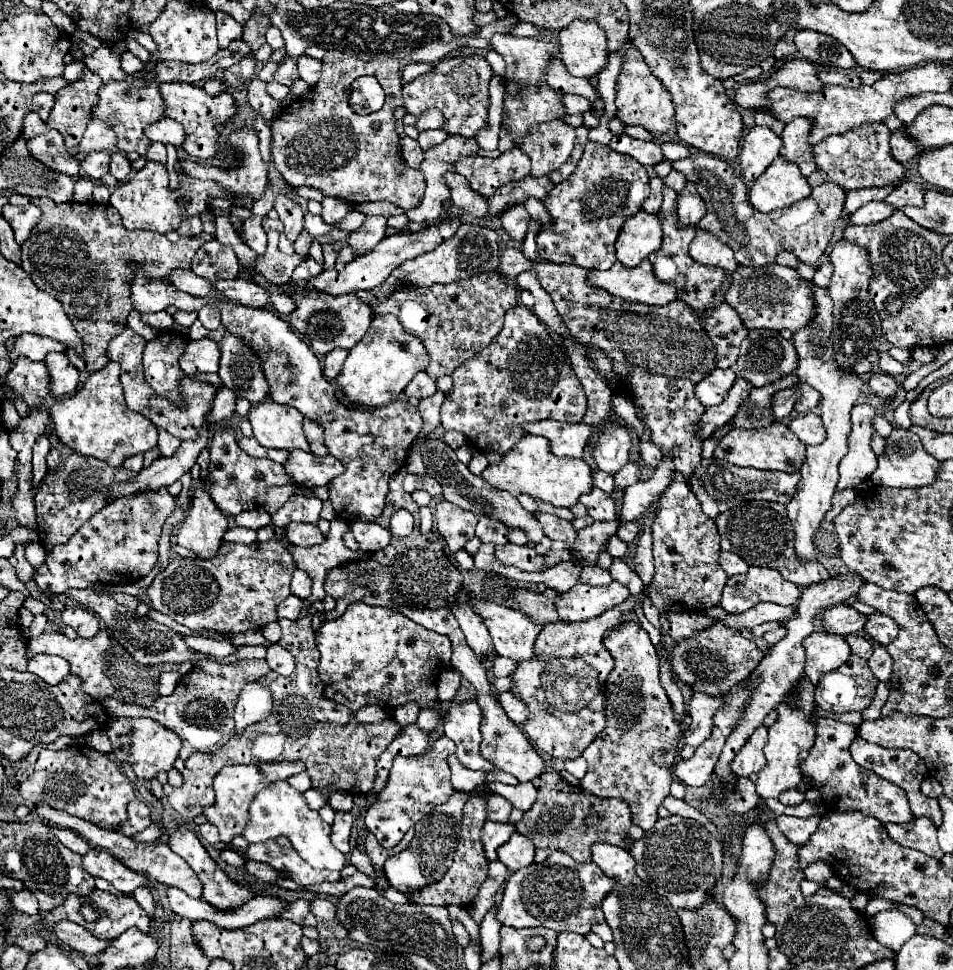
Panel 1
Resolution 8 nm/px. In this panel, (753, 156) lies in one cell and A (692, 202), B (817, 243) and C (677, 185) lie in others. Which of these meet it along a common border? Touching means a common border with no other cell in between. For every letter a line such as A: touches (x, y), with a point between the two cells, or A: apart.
A: apart
B: touches (740, 175)
C: apart

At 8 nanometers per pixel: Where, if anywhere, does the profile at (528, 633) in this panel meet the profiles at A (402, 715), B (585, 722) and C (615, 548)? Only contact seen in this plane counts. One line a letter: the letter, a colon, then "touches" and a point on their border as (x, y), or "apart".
A: apart
B: touches (533, 646)
C: apart

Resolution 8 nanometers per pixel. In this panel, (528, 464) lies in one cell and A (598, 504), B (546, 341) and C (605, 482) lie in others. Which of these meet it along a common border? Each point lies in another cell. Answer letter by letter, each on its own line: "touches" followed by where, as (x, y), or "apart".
A: touches (585, 493)
B: touches (513, 446)
C: touches (592, 477)

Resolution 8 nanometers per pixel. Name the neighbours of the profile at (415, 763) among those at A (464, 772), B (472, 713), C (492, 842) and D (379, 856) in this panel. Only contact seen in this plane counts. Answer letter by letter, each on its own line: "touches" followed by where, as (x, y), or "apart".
A: touches (450, 769)
B: touches (452, 742)
C: apart
D: touches (378, 841)

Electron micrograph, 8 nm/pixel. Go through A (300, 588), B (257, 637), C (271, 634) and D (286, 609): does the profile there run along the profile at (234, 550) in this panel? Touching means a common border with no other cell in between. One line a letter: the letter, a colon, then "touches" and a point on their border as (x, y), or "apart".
A: touches (290, 581)
B: touches (242, 632)
C: touches (268, 622)
D: touches (279, 604)

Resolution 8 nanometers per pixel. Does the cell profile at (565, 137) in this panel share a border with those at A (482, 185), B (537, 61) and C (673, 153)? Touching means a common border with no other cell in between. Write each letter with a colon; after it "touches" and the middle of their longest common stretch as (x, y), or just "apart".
A: touches (526, 156)
B: touches (552, 120)
C: apart

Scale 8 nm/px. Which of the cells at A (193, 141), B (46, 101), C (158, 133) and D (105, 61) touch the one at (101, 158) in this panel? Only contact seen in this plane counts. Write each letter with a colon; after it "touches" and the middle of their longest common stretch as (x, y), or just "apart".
A: apart
B: apart
C: apart
D: apart

